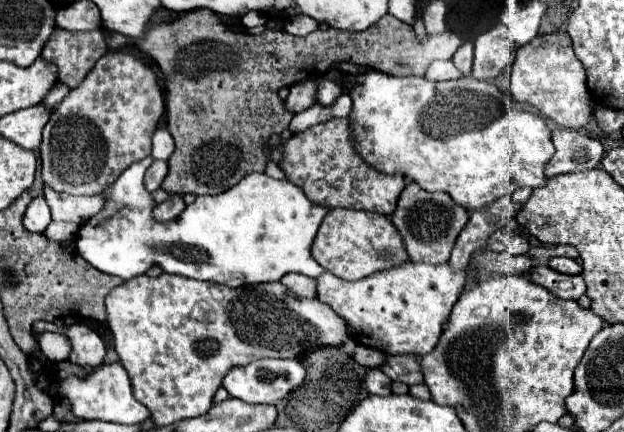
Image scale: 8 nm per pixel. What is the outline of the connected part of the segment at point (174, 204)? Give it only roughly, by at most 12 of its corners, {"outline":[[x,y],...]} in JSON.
{"outline":[[180,194],[152,210],[158,222],[168,222],[184,212],[186,204]]}

